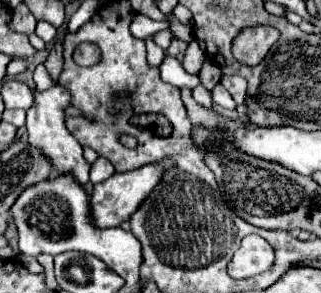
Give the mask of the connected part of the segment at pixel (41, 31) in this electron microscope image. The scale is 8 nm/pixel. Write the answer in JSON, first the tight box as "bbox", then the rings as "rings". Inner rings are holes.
{"bbox":[35,23,57,43],"rings":[[[37,23],[37,29],[35,29],[35,35],[39,35],[45,43],[51,43],[51,41],[55,41],[55,37],[57,37],[57,29],[55,27],[51,27],[49,23]]]}

